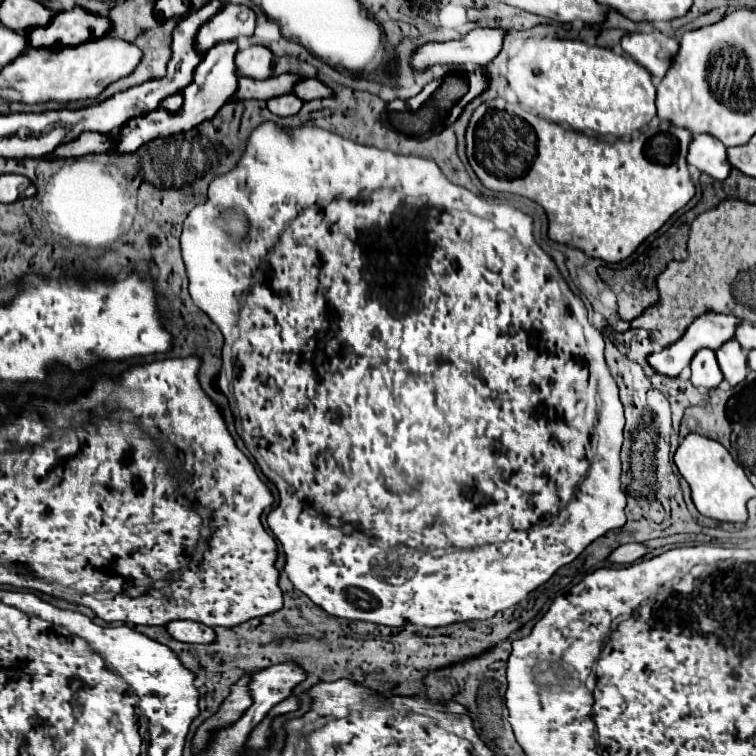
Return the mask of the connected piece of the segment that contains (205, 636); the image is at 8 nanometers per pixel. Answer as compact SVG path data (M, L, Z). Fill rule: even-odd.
M174 620L168 622L166 632L180 642L190 642L190 644L206 644L212 642L214 634L212 628L200 624L200 622L192 622L192 620Z

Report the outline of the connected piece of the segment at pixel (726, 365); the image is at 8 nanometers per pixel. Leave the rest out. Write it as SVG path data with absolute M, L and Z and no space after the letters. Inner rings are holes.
M728 340L724 346L720 346L716 350L716 358L718 358L718 364L720 364L720 370L722 370L724 378L732 386L740 384L746 378L746 372L748 372L746 354L736 340Z

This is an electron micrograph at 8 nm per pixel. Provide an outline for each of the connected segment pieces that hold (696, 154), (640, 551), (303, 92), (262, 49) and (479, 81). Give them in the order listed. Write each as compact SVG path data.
M696 134L688 152L688 164L706 172L716 180L726 180L732 166L728 162L726 146L708 134Z
M624 544L624 546L618 546L612 554L610 554L610 562L612 564L630 564L642 556L646 556L650 552L648 546L644 544Z
M302 78L294 84L292 94L296 94L300 100L308 102L308 100L316 100L316 98L326 98L332 96L332 90L328 86L324 86L320 80L316 78Z
M250 46L236 54L236 68L242 76L264 80L272 76L274 54L266 46Z
M476 68L474 72L468 74L468 94L472 94L472 100L488 88L488 82L490 82L490 78L486 76L484 68Z

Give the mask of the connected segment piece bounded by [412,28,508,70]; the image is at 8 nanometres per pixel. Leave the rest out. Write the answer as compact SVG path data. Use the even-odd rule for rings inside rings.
M476 28L468 32L462 40L424 44L412 56L412 68L426 70L428 66L434 64L466 64L466 62L486 66L502 50L506 34L508 32L504 28Z

